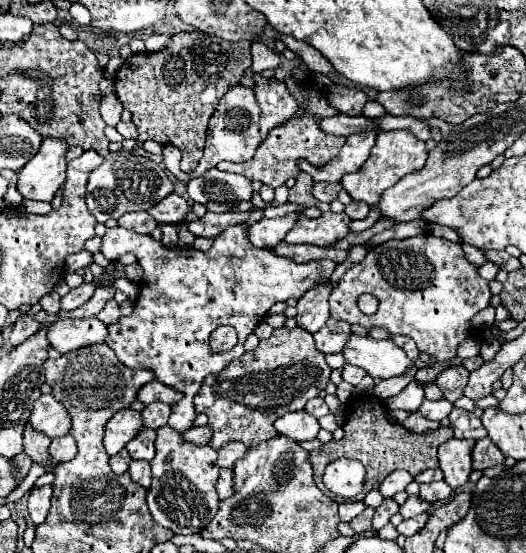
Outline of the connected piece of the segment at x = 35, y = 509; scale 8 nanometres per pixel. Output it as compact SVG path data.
M45 485L45 487L39 487L39 489L31 489L31 495L29 495L29 517L31 517L31 521L35 525L41 525L43 519L47 517L51 495L53 495L51 485Z

